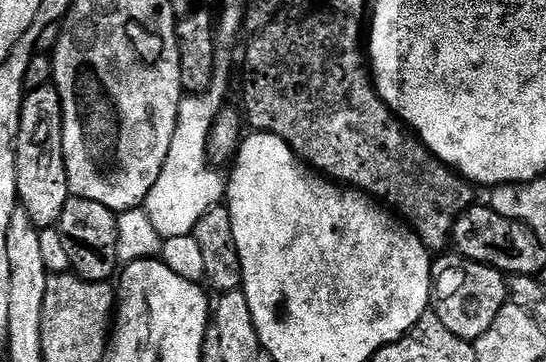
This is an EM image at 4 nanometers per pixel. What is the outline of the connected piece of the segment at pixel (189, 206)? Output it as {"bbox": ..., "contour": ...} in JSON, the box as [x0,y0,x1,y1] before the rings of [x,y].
{"bbox":[143,54,229,240],"contour":[[[218,54],[211,85],[200,95],[186,94],[179,105],[175,121],[175,137],[171,137],[171,149],[167,149],[167,161],[163,161],[163,173],[159,181],[151,185],[151,193],[145,198],[143,208],[162,240],[192,235],[195,225],[212,207],[222,206],[227,195],[227,179],[220,175],[209,157],[209,130],[217,115],[226,106],[225,94],[229,91],[229,59]]]}

